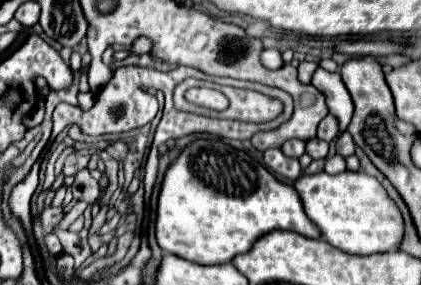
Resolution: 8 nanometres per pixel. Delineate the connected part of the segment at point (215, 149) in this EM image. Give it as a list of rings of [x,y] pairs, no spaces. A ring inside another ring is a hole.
[[[199,139],[183,149],[179,159],[167,169],[157,207],[157,243],[165,253],[173,253],[199,265],[231,263],[237,255],[251,251],[255,241],[271,231],[295,231],[299,235],[319,239],[321,231],[305,215],[303,203],[295,187],[281,183],[263,165],[245,151],[237,151],[219,139]]]

